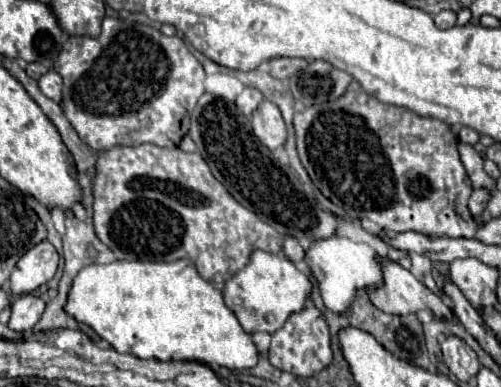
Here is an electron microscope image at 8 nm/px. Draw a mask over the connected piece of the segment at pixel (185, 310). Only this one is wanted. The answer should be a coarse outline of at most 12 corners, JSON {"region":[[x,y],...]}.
{"region":[[189,259],[83,267],[63,309],[117,353],[257,365]]}

